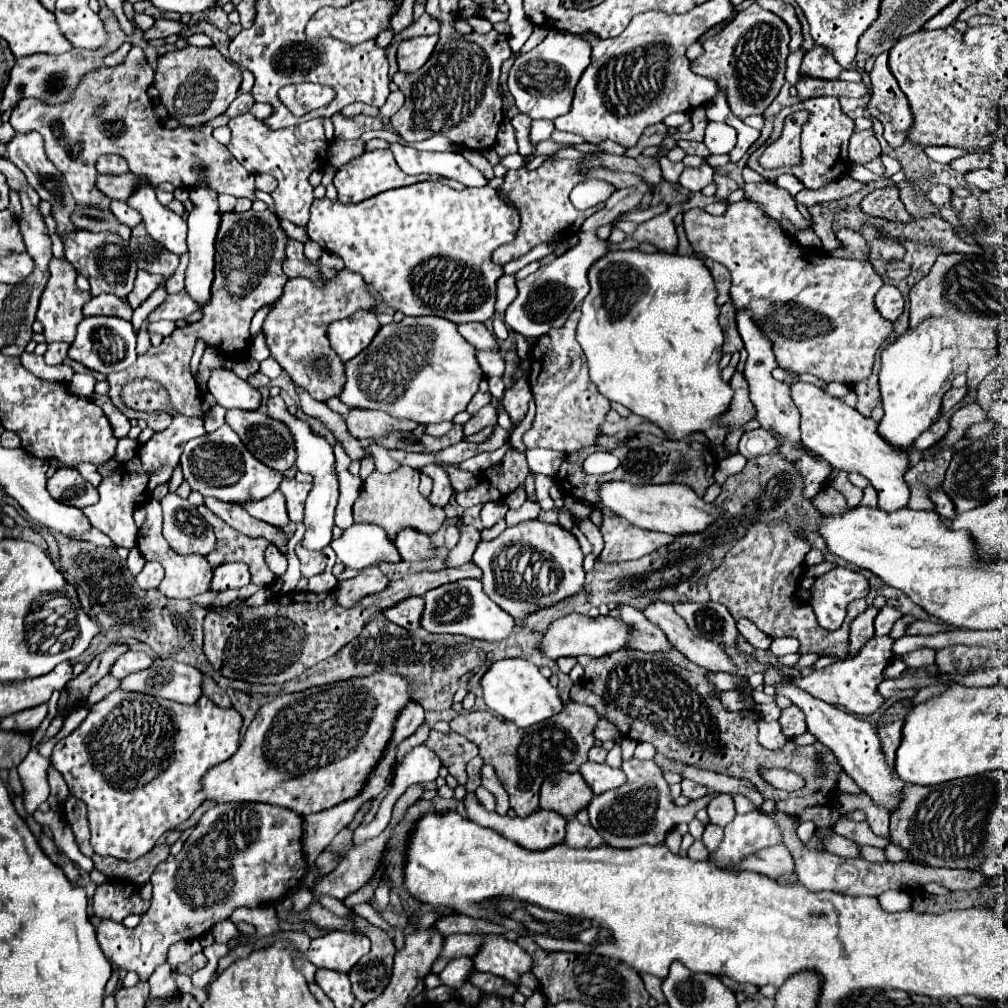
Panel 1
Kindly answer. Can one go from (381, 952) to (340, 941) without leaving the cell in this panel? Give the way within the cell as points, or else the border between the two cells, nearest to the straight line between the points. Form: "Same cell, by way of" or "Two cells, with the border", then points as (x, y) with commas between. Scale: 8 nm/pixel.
Two cells, with the border (348, 975), (350, 973), (350, 970), (353, 969), (353, 967), (357, 965), (357, 963), (368, 952), (370, 952), (370, 950)

